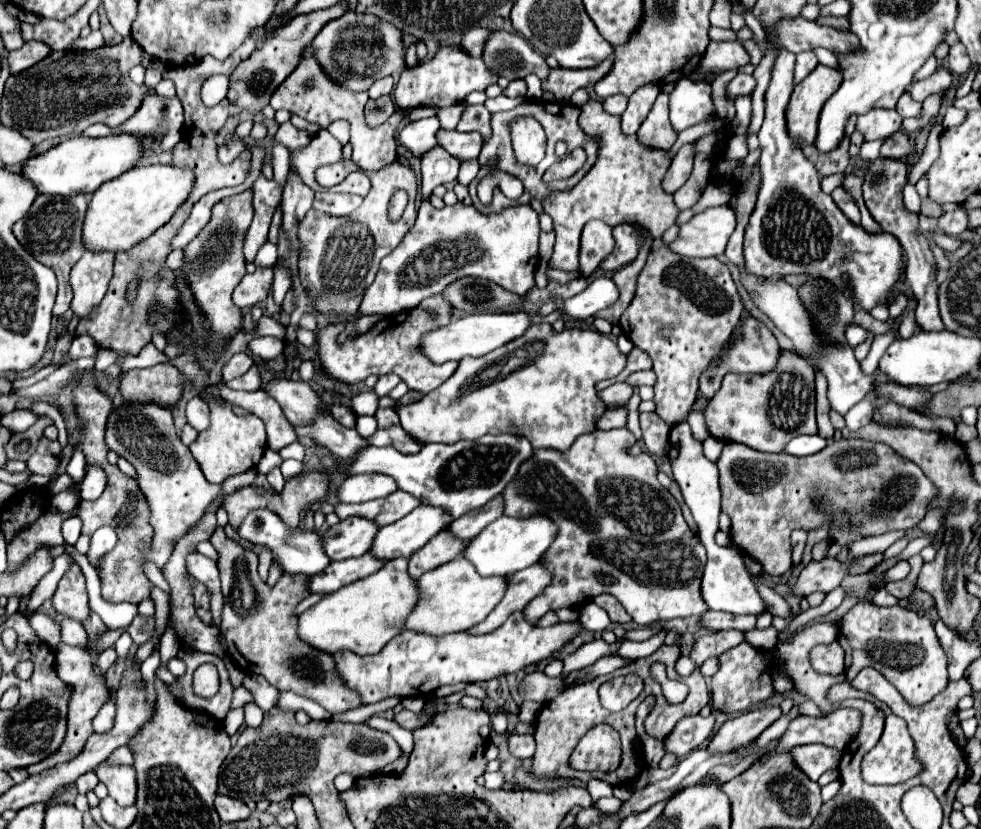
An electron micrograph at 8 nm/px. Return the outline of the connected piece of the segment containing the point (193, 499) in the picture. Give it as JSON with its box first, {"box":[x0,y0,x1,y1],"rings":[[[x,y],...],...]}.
{"box":[106,404,220,570],"rings":[[[124,404],[114,410],[106,426],[106,444],[138,472],[138,484],[150,502],[150,524],[154,528],[152,548],[140,544],[140,550],[162,570],[180,536],[184,536],[184,532],[204,516],[208,504],[220,496],[220,484],[210,484],[204,478],[188,446],[176,436],[172,414],[158,404]]]}

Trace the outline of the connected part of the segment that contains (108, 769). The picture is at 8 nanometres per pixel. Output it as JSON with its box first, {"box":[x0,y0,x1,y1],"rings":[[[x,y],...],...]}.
{"box":[98,766,136,808],"rings":[[[108,766],[98,768],[100,782],[106,784],[108,796],[114,798],[120,806],[128,808],[136,804],[136,772],[132,766]]]}

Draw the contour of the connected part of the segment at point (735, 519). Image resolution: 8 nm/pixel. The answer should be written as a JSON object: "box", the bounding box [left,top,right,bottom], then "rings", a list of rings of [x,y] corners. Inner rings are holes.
{"box":[718,440,936,576],"rings":[[[832,440],[828,446],[812,456],[796,458],[790,454],[766,454],[756,452],[744,444],[728,442],[718,458],[720,470],[720,488],[722,488],[722,512],[726,512],[732,520],[732,542],[762,562],[762,568],[770,576],[782,576],[792,566],[792,548],[790,548],[790,532],[794,528],[812,530],[820,524],[832,524],[838,520],[840,512],[852,512],[862,522],[862,534],[884,534],[890,530],[910,530],[928,510],[928,500],[936,496],[934,484],[924,476],[924,472],[902,458],[898,452],[880,442],[868,440]]]}

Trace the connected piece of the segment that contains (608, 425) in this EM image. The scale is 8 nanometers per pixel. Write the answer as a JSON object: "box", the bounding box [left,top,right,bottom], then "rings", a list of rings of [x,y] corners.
{"box":[596,408,628,430],"rings":[[[614,408],[614,410],[606,410],[604,416],[598,420],[596,428],[598,430],[612,430],[612,428],[620,428],[626,426],[626,418],[628,418],[628,408]]]}

